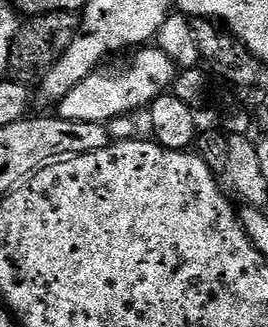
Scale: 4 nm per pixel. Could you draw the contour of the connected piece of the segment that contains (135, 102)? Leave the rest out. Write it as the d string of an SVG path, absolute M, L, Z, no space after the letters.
M154 45L144 46L136 50L131 59L131 64L124 71L107 71L100 69L93 72L81 85L76 85L70 93L65 93L63 100L57 104L58 118L65 121L93 121L94 123L110 124L110 119L119 119L122 115L127 115L130 111L139 111L150 105L159 95L170 92L175 83L177 68L165 53L161 53Z

